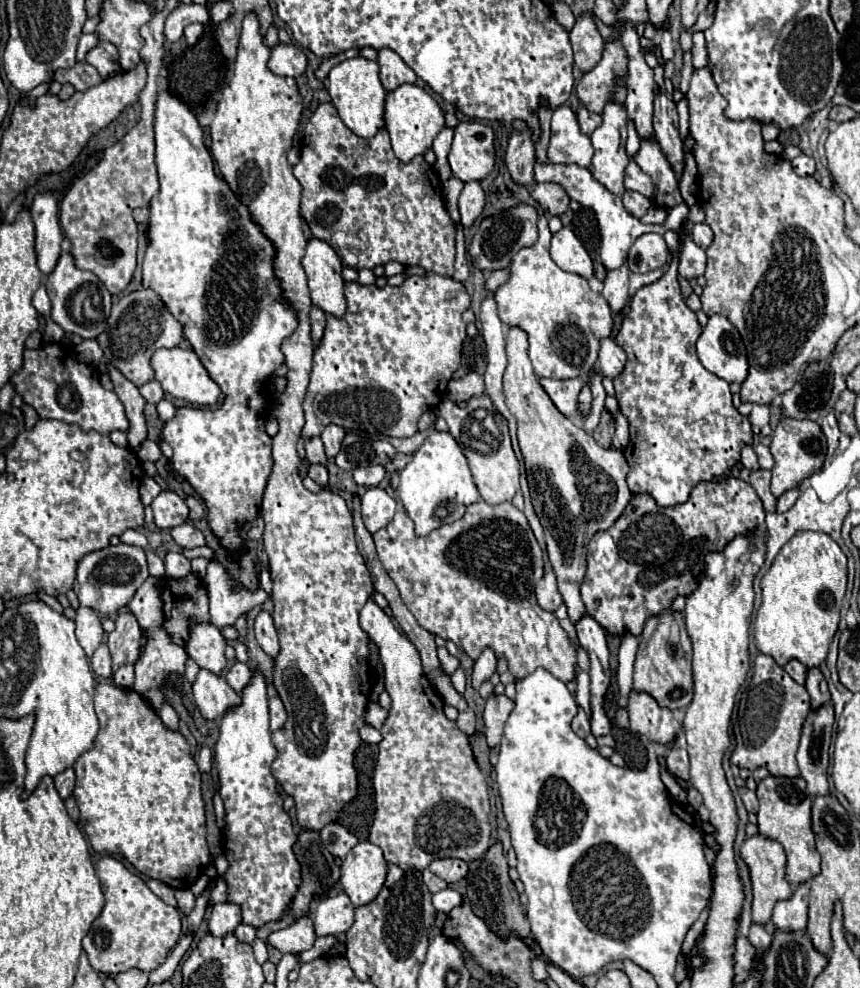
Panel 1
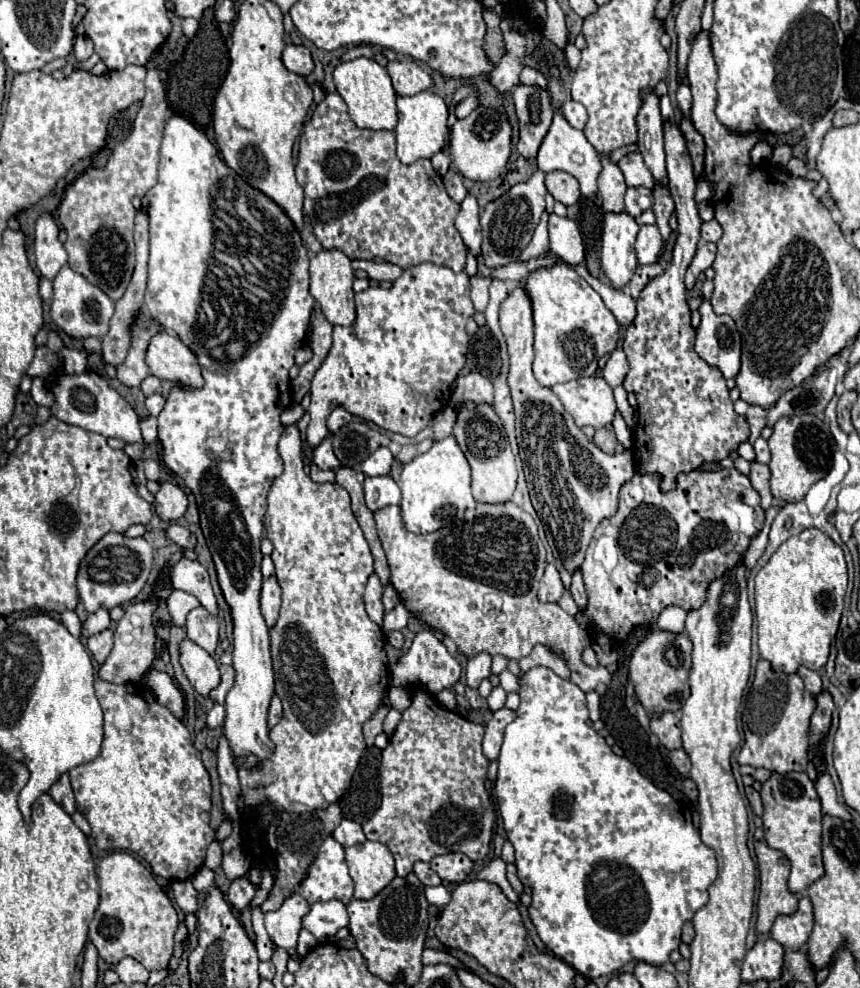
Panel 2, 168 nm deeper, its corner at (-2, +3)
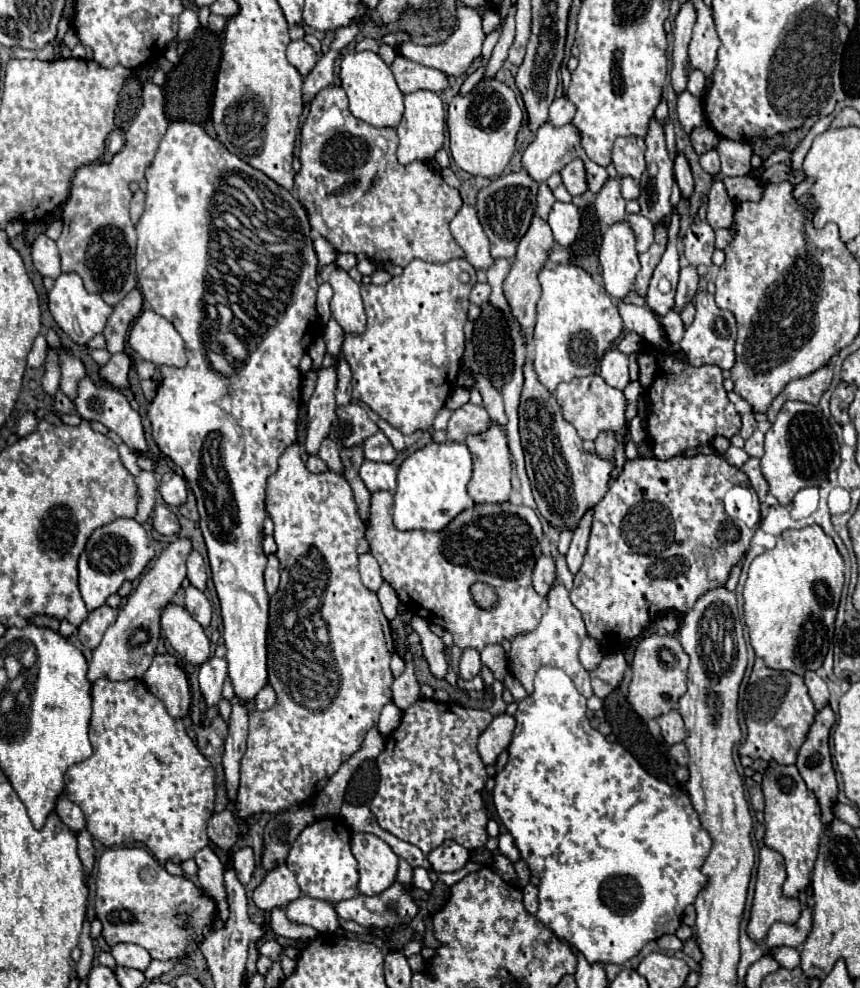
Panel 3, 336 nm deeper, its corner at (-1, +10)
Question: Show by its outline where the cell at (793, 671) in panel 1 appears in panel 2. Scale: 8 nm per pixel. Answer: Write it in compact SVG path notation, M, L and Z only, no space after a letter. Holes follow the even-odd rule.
M799 666L797 674L803 678L805 688L807 688L813 696L815 696L815 694L819 694L819 692L823 690L823 686L821 686L821 678L819 678L819 674L817 674L817 672L813 672L813 670L805 668L805 666Z

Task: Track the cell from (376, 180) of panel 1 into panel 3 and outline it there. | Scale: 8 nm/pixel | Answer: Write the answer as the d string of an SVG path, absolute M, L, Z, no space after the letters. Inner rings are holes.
M326 87L310 103L310 113L302 125L302 169L294 177L300 187L298 199L308 211L310 225L332 243L338 253L366 253L374 263L394 263L406 267L412 259L422 259L430 263L446 263L456 257L464 257L460 245L456 245L450 233L450 221L462 207L462 197L458 189L444 183L438 171L434 171L424 161L414 161L412 165L400 165L396 159L398 135L394 129L378 129L348 111L348 97L342 87ZM336 105L342 111L344 125L338 131L318 133L314 123L322 119L322 113Z

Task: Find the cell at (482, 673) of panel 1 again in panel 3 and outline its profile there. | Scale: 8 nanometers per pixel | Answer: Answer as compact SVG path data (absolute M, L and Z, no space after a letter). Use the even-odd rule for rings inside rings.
M464 649L462 657L460 657L460 671L458 675L462 679L472 679L480 673L482 663L480 663L480 653L476 649Z

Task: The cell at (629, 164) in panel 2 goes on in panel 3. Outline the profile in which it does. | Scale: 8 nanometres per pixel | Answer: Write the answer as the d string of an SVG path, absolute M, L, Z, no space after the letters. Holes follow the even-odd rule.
M618 137L612 151L612 163L618 175L620 177L630 175L634 179L640 179L640 175L646 169L644 151L646 143L642 137Z

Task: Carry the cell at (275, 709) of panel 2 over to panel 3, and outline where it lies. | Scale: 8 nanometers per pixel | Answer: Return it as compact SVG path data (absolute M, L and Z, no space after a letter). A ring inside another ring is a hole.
M270 685L262 687L262 689L256 693L256 697L254 697L254 707L260 709L260 711L270 709L274 703L276 703L276 693L274 693L274 689L272 689Z

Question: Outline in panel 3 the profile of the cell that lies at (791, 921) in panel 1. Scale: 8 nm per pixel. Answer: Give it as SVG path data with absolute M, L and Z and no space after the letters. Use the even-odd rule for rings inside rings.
M804 907L798 923L774 923L766 935L766 955L776 947L798 947L806 941L812 927L812 909Z

